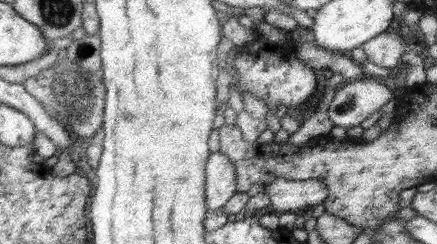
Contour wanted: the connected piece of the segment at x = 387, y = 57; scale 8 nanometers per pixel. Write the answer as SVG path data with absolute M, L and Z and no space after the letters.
M383 32L361 45L366 60L387 69L399 64L399 57L405 53L405 41L399 34Z

